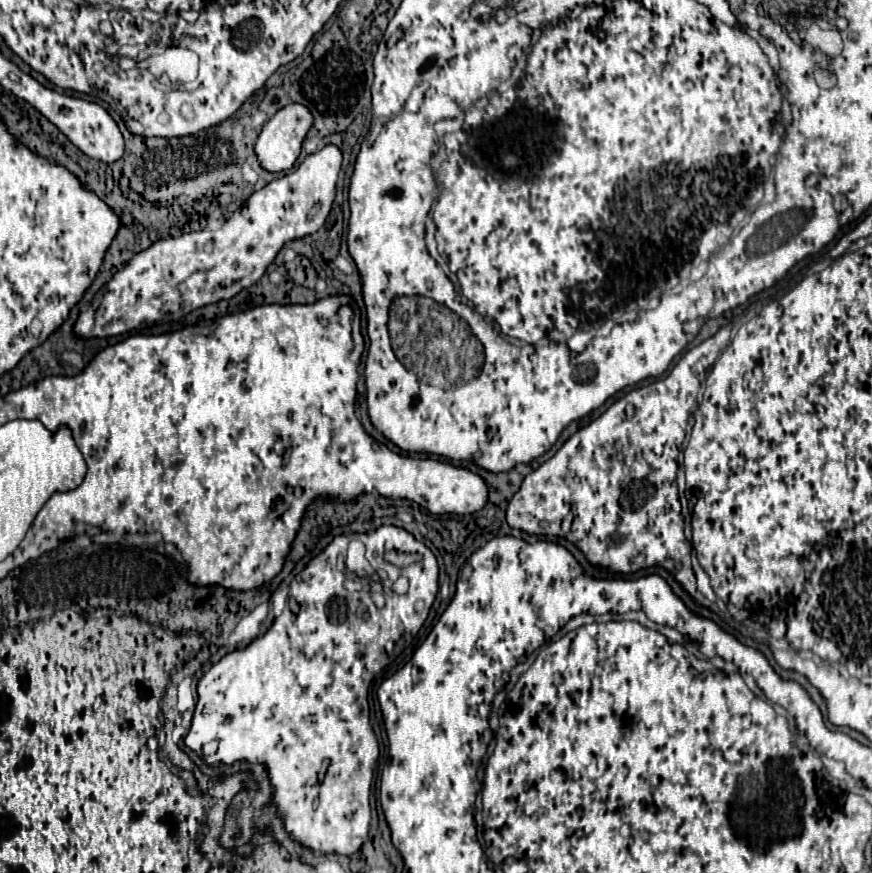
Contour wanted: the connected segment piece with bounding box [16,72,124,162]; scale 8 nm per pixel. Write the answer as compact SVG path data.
M22 74L22 80L20 80L20 88L16 92L18 98L24 98L28 104L32 104L42 116L46 116L74 146L78 146L86 156L92 156L96 160L102 160L102 162L116 162L122 152L124 152L124 140L122 140L122 134L116 126L116 122L110 118L110 114L96 102L90 100L84 100L82 98L72 98L72 96L66 96L66 94L60 94L56 90L50 90L50 88L44 88L42 84L38 84L32 76Z

